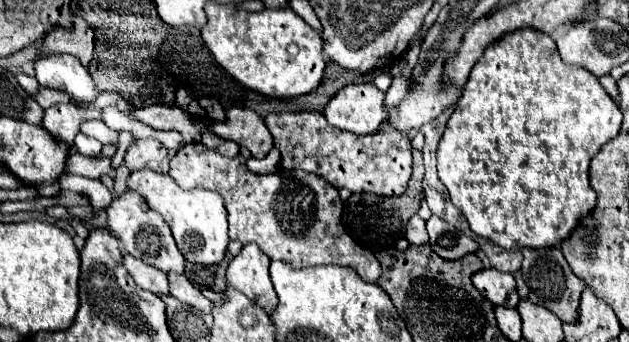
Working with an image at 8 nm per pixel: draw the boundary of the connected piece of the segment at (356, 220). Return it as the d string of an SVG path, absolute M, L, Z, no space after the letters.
M413 149L413 175L409 179L407 191L399 197L379 197L379 195L369 195L369 193L355 193L343 203L343 225L345 231L355 237L361 245L373 249L375 253L381 249L391 247L399 237L403 237L407 221L411 215L415 215L421 207L423 201L423 155L421 151Z

